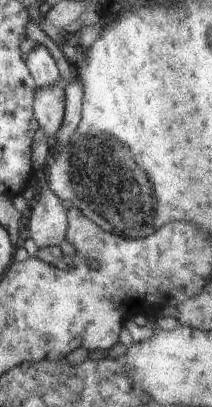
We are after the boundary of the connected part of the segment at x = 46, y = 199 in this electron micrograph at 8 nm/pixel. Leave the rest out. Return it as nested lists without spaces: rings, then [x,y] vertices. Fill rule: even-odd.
[[[48,186],[41,190],[41,196],[28,218],[29,238],[36,242],[39,248],[56,246],[67,236],[68,218],[67,210],[62,200],[56,196]]]

